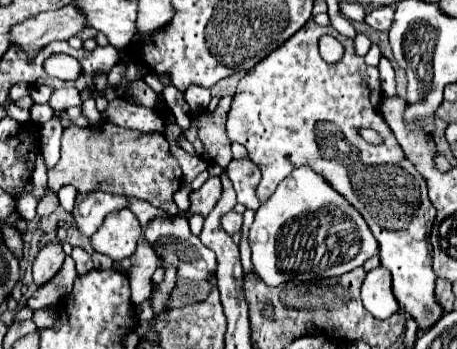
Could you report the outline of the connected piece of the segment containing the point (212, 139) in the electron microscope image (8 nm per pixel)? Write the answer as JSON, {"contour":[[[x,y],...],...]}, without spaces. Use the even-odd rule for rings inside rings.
{"contour":[[[224,97],[214,113],[200,113],[194,121],[192,121],[192,129],[186,133],[188,139],[194,143],[196,135],[202,141],[202,145],[208,155],[209,160],[218,164],[225,169],[230,161],[232,161],[232,151],[230,151],[230,139],[226,135],[226,119],[228,119],[228,111],[232,105],[232,97]],[[204,123],[204,133],[200,135],[200,125]]]}

